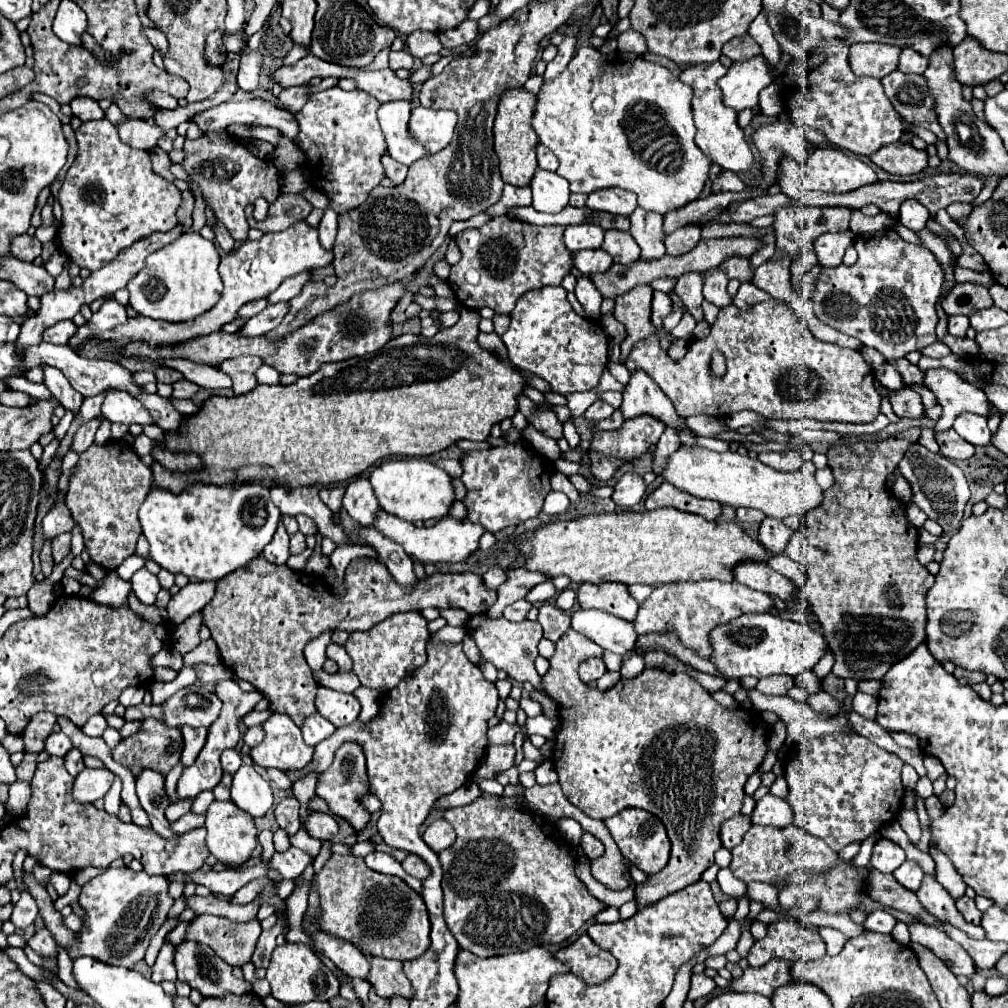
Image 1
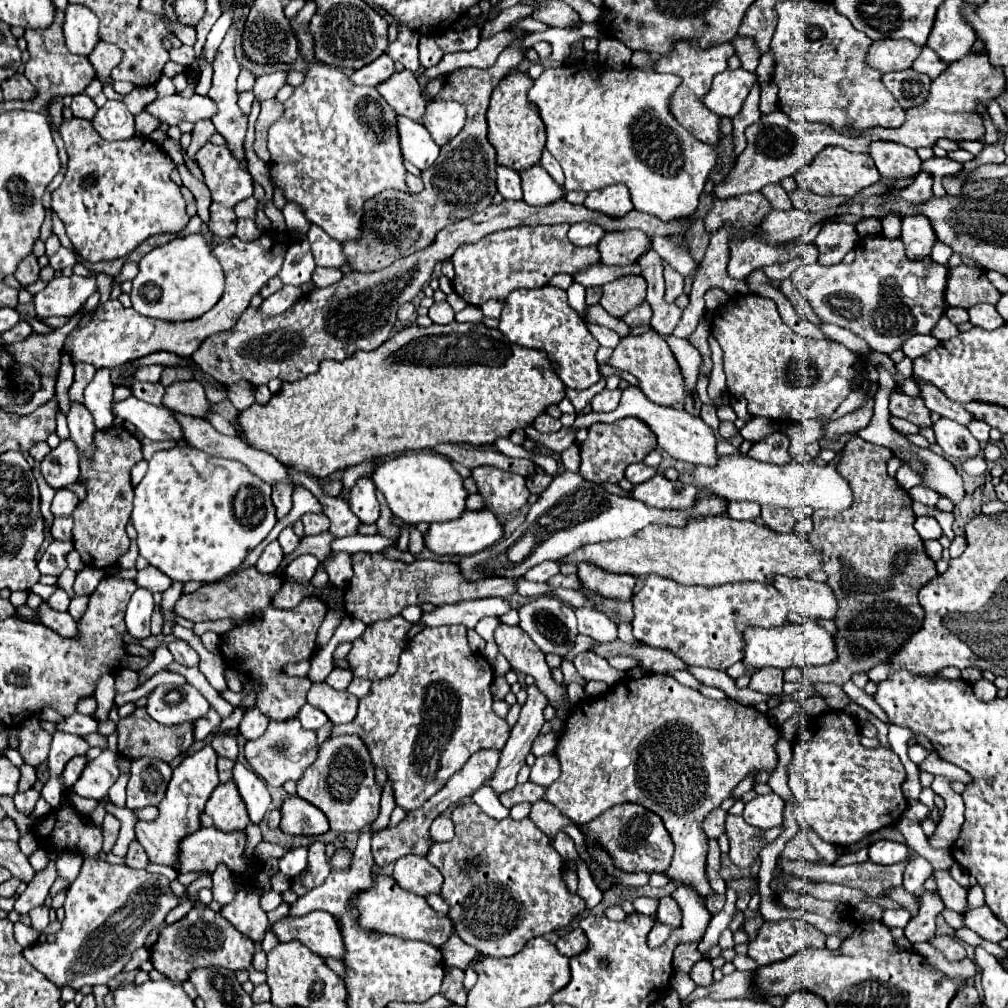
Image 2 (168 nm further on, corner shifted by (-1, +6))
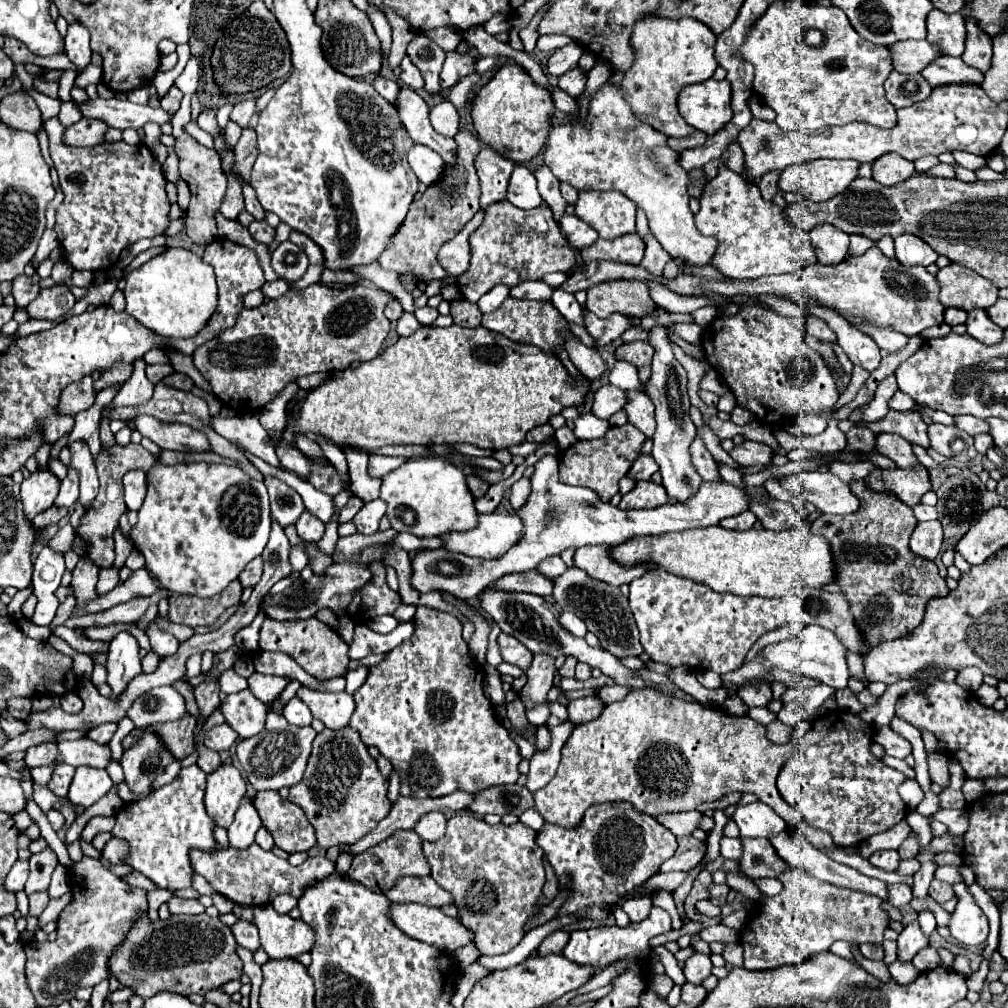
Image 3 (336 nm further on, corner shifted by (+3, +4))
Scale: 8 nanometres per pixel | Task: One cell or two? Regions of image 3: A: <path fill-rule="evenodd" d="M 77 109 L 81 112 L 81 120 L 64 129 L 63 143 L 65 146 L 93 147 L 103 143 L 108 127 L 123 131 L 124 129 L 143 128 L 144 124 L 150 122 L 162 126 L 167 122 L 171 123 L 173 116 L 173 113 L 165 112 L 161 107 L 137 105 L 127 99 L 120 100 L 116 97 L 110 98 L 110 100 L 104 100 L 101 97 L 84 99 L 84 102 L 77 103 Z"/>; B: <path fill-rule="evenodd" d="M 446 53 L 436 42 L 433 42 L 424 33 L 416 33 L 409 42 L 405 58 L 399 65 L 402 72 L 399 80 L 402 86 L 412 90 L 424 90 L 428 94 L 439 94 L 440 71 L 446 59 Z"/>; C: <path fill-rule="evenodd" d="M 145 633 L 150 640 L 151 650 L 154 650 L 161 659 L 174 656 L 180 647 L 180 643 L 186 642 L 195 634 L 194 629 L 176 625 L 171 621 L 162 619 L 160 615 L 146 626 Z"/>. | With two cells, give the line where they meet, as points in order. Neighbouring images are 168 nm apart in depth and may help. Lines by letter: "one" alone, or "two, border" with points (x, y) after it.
A: two, border (81, 117), (94, 118), (108, 126)
B: two, border (407, 54), (407, 58), (420, 72), (424, 80), (424, 86)
C: two, border (155, 620), (167, 630), (180, 642)

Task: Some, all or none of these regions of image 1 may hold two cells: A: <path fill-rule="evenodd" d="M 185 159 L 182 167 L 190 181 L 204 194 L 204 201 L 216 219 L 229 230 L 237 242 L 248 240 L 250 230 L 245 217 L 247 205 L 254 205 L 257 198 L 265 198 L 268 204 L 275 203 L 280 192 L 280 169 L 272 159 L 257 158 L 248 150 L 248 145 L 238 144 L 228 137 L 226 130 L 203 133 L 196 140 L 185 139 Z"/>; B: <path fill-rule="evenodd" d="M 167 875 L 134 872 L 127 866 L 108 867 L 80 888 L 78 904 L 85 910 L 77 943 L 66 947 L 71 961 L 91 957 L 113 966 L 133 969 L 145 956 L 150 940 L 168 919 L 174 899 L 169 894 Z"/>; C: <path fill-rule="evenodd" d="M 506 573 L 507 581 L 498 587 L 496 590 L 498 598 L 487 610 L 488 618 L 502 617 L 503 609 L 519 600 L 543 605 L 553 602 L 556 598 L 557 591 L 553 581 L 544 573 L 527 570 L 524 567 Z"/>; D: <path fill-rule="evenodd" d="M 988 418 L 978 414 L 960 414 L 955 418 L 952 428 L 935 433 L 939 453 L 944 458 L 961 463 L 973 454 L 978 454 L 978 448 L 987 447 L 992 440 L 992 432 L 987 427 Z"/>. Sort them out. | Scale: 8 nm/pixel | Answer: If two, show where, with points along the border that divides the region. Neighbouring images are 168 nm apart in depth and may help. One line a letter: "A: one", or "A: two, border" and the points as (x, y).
A: one
B: one
C: two, border (549, 579), (538, 583), (524, 599)
D: two, border (952, 428), (965, 439), (977, 448)

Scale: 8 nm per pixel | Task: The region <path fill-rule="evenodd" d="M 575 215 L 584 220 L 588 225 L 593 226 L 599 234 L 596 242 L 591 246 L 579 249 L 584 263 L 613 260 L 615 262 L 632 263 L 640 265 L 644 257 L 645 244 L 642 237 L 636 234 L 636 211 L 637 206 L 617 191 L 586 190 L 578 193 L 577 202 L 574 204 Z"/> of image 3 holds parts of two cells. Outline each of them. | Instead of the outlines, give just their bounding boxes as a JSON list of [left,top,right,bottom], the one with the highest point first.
[[574,190,637,241],[579,233,645,265]]

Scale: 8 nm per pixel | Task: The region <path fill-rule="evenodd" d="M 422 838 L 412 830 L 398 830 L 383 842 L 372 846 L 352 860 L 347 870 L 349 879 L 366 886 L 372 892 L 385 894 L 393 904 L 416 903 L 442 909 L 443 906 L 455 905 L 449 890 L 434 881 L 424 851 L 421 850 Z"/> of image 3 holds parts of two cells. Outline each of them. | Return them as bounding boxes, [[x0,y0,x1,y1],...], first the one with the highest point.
[[347,830,431,894],[386,875,455,909]]

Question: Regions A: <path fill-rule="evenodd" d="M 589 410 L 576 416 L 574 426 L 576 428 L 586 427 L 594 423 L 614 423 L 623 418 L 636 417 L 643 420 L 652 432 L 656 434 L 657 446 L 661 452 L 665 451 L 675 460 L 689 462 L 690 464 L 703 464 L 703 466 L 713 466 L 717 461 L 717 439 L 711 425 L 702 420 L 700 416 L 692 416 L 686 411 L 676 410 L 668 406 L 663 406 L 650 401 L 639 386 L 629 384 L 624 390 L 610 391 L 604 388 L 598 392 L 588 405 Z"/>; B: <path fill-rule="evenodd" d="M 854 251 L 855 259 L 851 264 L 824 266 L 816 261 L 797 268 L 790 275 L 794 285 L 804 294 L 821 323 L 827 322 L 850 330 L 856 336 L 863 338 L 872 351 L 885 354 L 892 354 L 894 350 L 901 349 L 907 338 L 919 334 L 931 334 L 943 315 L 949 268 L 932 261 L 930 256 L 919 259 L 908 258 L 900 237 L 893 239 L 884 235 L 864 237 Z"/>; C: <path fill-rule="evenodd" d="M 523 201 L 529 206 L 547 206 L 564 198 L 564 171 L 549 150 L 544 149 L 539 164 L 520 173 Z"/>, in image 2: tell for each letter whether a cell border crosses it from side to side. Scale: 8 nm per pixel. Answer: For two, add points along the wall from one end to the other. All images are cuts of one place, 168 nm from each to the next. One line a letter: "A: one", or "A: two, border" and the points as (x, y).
A: two, border (621, 391), (618, 405), (613, 410), (602, 413), (589, 410)
B: one
C: two, border (539, 162), (550, 174), (562, 185)

